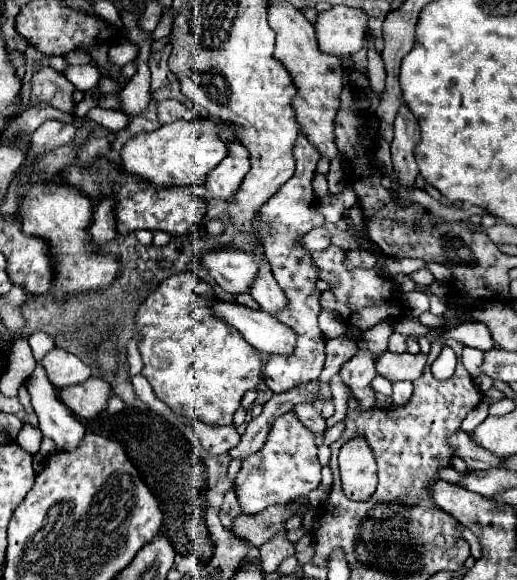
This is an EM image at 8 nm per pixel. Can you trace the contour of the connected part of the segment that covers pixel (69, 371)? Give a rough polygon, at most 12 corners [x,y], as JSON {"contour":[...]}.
{"contour":[[50,349],[42,367],[56,387],[78,385],[90,367],[76,355]]}

